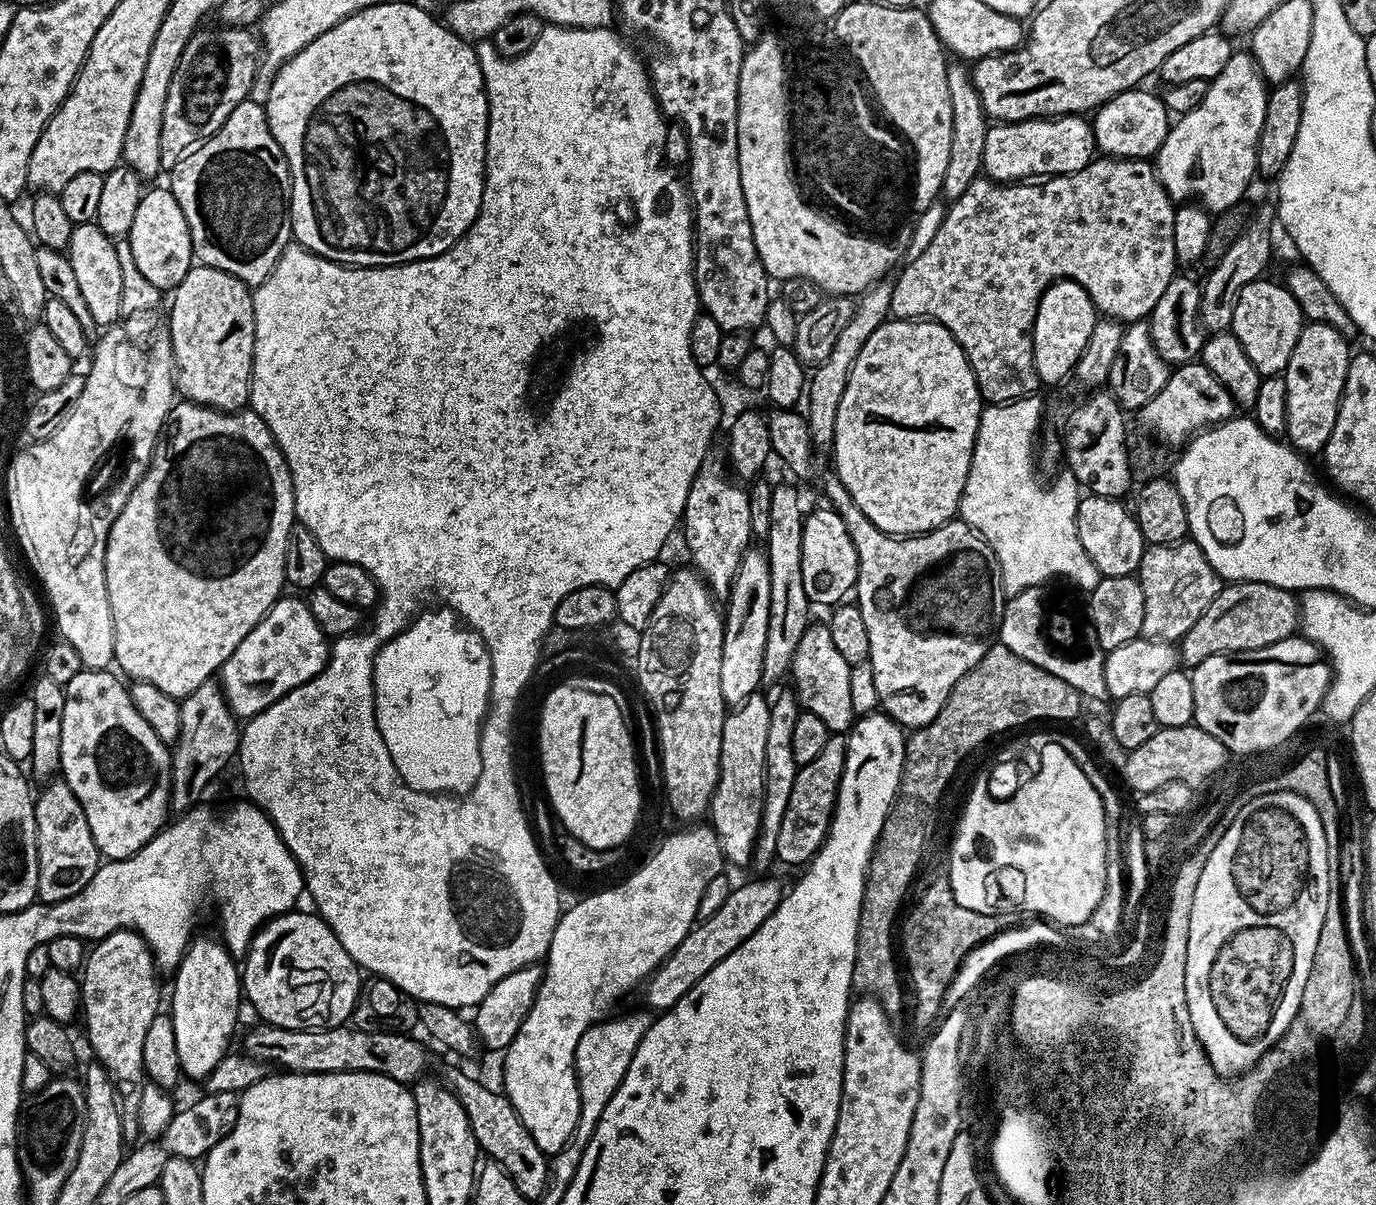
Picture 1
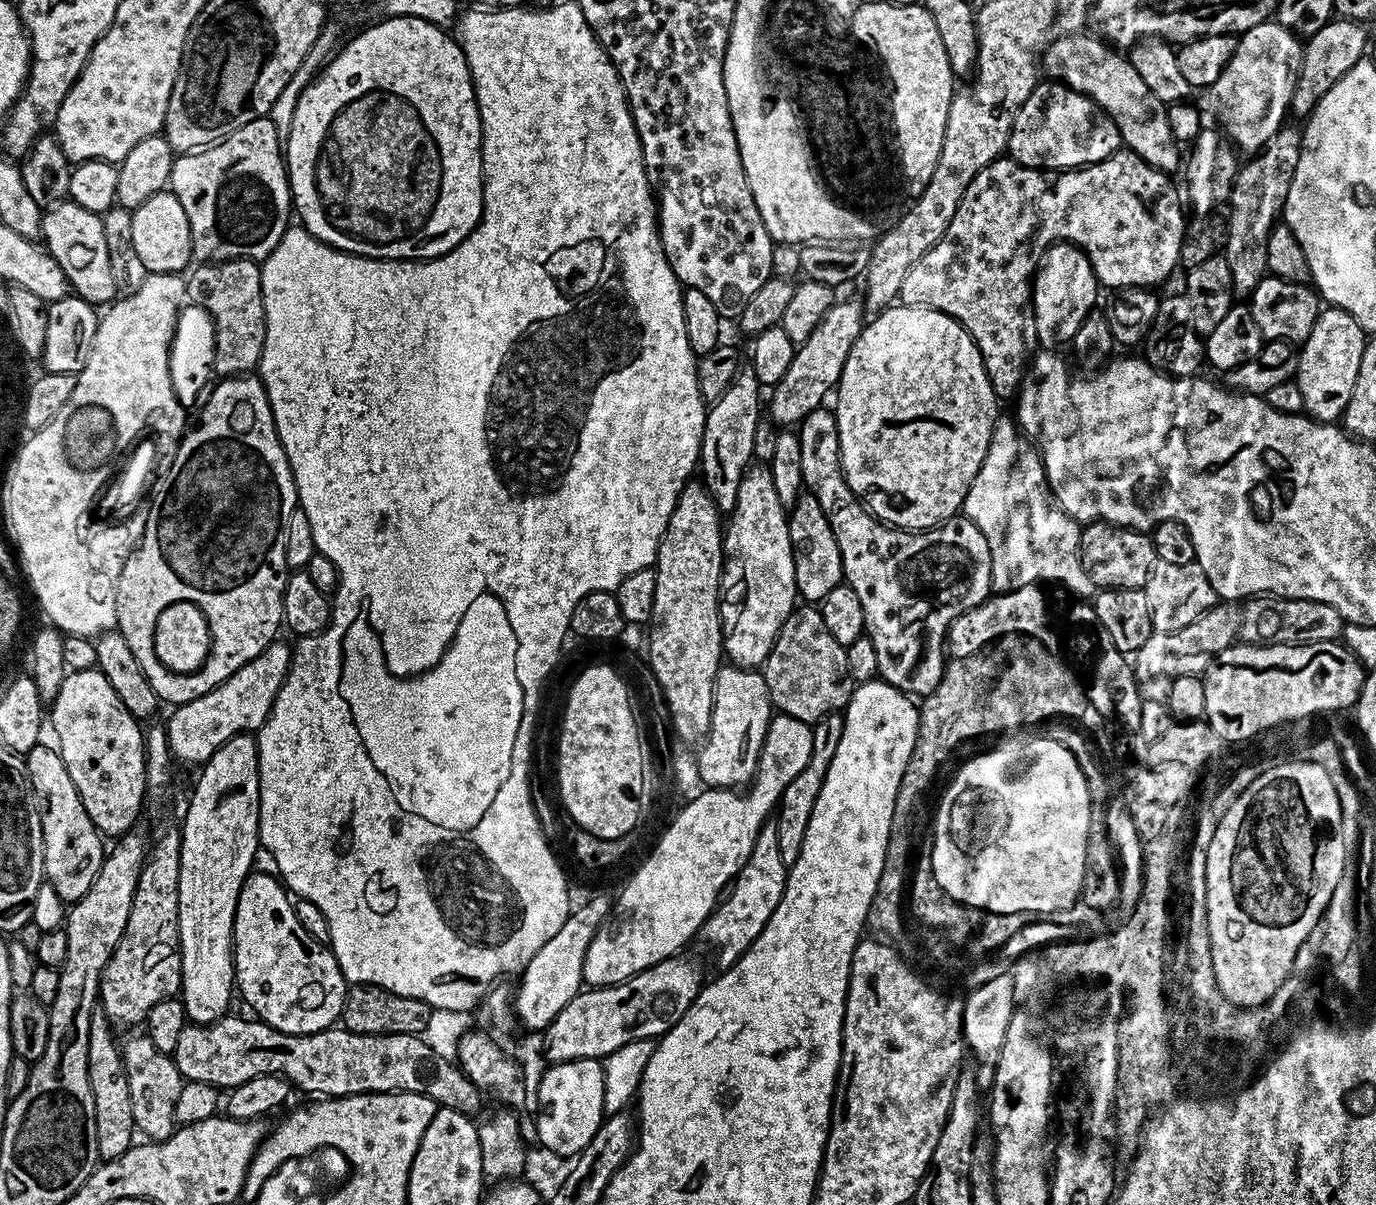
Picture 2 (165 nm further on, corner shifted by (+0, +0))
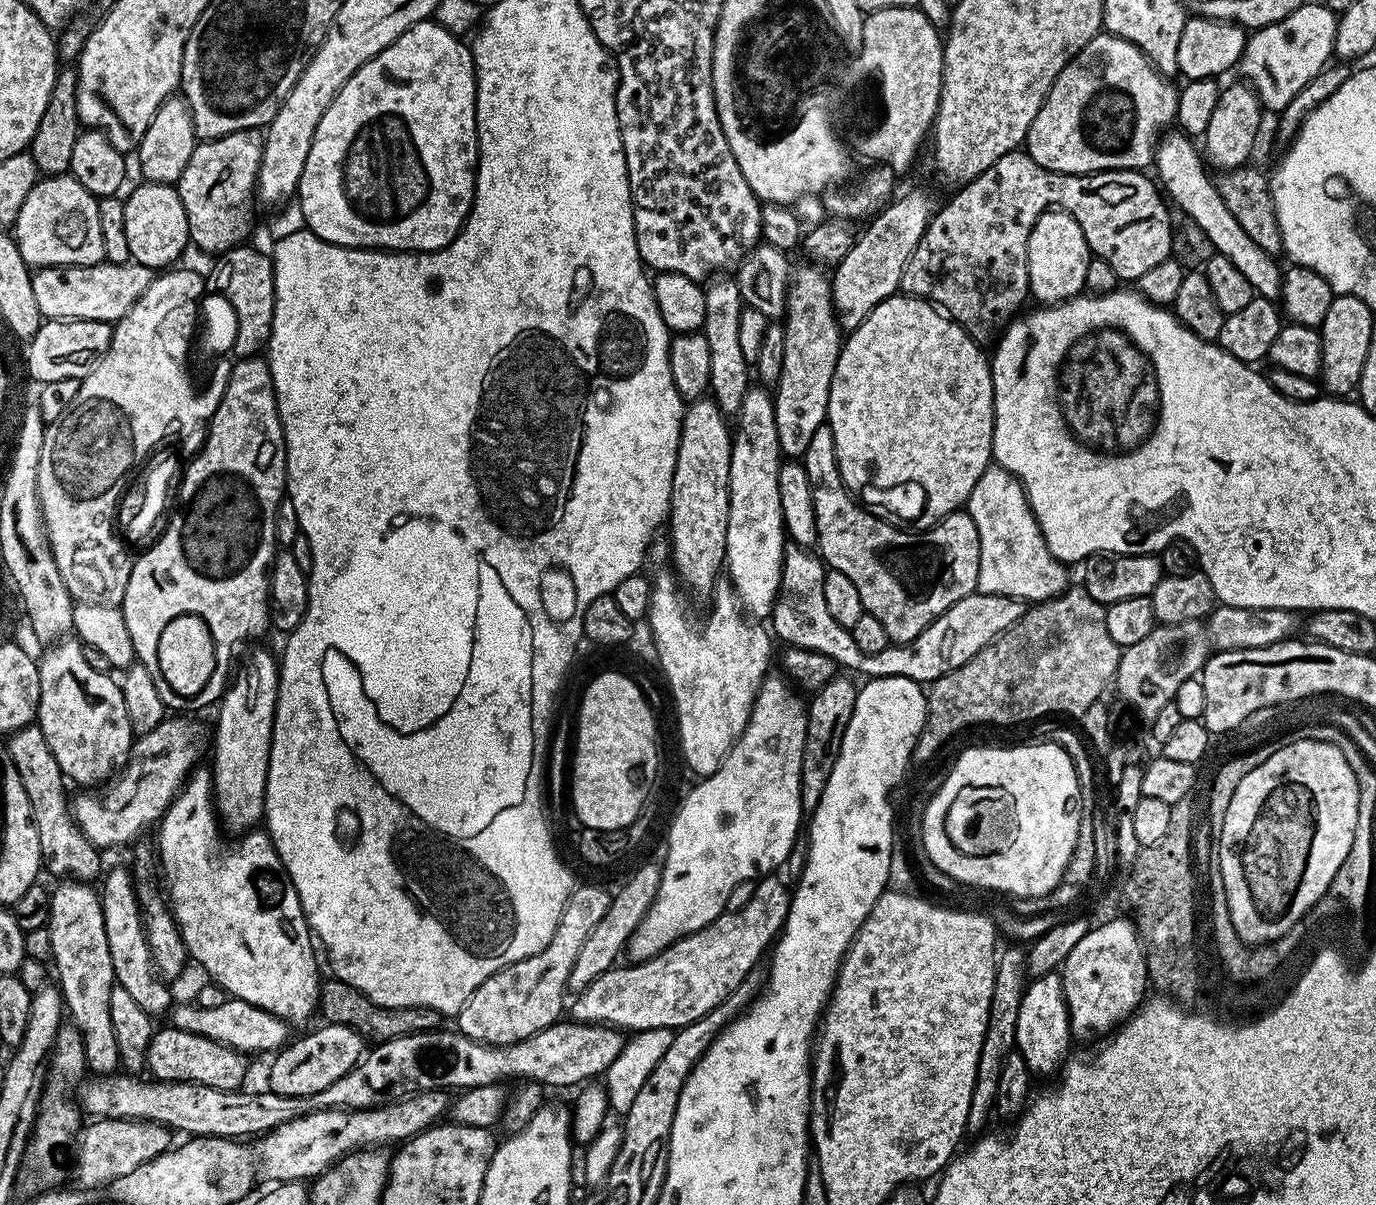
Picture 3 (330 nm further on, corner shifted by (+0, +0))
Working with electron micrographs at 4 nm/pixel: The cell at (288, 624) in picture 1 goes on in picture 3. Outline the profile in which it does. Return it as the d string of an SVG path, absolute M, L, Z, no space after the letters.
M172 718L164 719L157 728L150 730L150 734L136 736L128 761L119 775L107 781L99 790L84 790L77 800L75 797L72 814L82 834L86 834L88 841L101 850L139 841L146 828L151 824L153 827L164 817L164 811L172 805L184 787L184 781L197 767L199 740L198 725Z

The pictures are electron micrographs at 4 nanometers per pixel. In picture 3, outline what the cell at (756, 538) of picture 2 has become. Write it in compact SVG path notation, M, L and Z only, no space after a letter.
M761 386L749 387L734 417L724 568L741 609L756 620L764 620L771 615L780 589L781 566L786 547L782 502L778 502L781 463L773 395L769 389Z

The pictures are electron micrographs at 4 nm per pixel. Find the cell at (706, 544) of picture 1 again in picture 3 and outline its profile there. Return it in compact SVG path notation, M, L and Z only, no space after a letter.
M717 274L707 281L704 288L706 294L706 322L702 329L706 343L710 345L710 389L711 399L724 412L725 417L735 417L740 410L744 393L750 387L750 362L742 355L742 345L738 339L739 319L746 306L735 279L728 274Z

